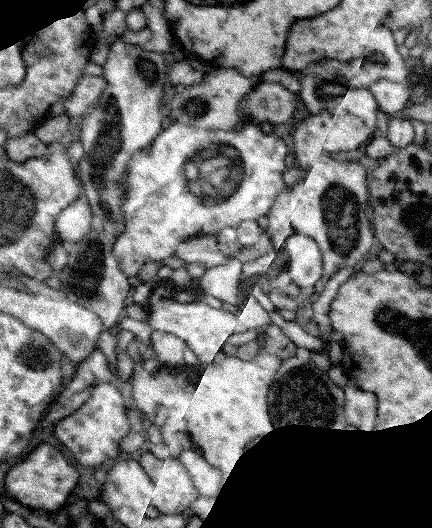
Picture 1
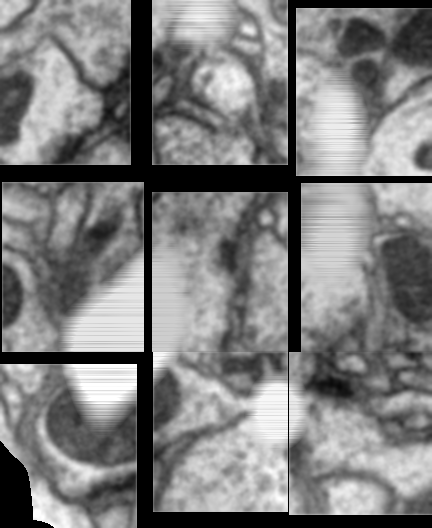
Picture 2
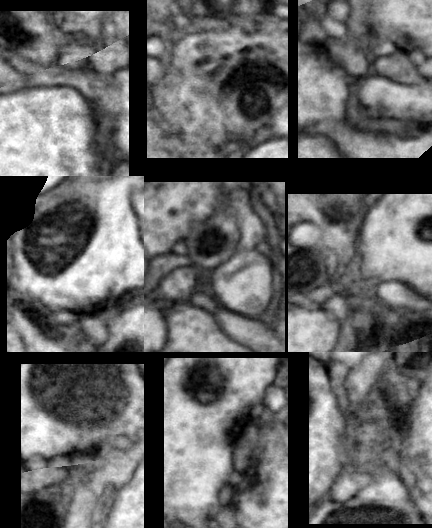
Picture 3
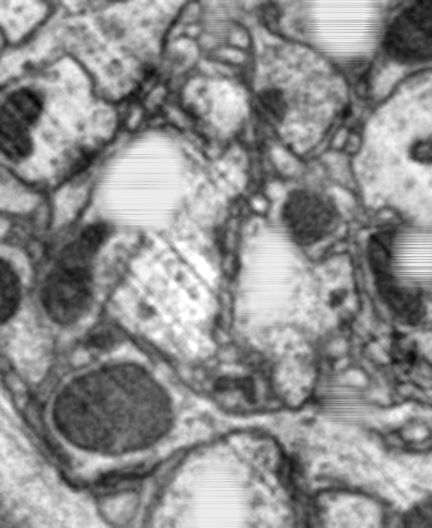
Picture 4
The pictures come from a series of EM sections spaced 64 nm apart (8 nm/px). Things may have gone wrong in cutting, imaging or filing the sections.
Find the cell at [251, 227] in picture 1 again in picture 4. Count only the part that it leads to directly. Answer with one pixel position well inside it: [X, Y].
[259, 204]

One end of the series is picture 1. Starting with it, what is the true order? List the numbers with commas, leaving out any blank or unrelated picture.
1, 3, 2, 4

